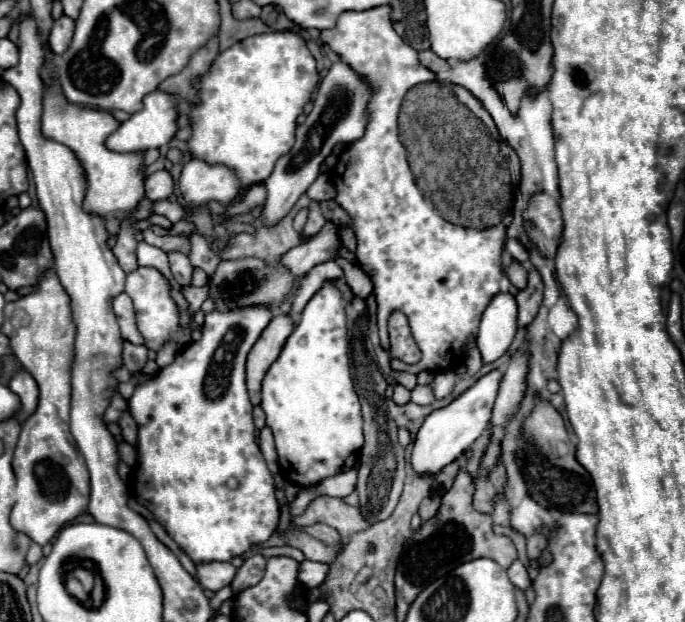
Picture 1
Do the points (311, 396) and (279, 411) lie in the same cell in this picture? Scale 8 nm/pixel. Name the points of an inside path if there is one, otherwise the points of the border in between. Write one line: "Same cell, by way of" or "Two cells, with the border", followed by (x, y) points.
Same cell, by way of (295, 408)

